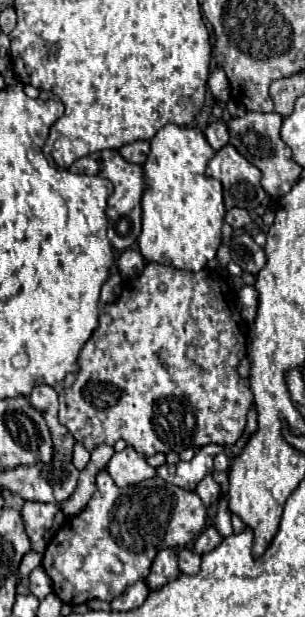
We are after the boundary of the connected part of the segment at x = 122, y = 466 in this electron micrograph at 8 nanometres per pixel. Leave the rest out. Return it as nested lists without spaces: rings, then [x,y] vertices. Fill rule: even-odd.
[[[125,447],[121,453],[115,453],[109,459],[105,471],[113,477],[117,487],[135,485],[143,479],[155,477],[155,469],[151,465],[147,465],[145,457],[139,455],[133,447]]]

